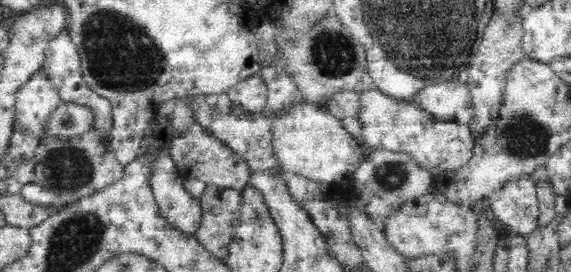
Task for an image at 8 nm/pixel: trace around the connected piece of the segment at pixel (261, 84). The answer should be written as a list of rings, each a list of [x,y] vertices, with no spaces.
[[[259,72],[231,87],[226,93],[246,112],[261,112],[268,105],[269,89],[263,75]]]

